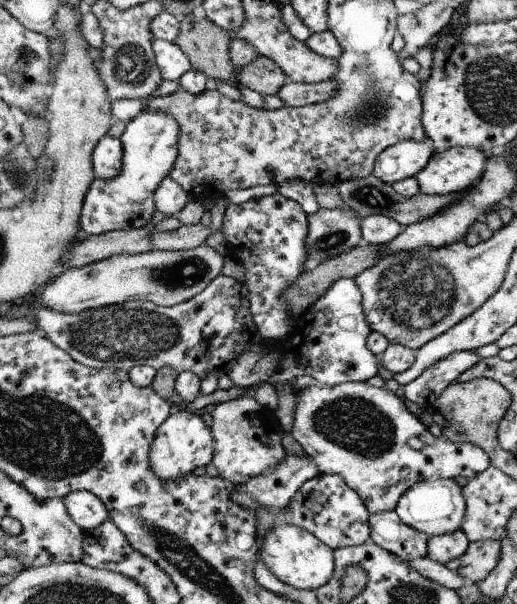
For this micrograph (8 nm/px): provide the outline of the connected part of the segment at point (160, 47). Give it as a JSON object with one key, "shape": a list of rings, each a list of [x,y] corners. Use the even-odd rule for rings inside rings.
{"shape":[[[154,39],[153,50],[161,73],[168,81],[179,81],[184,73],[194,69],[188,56],[175,42],[166,41],[166,39]]]}

